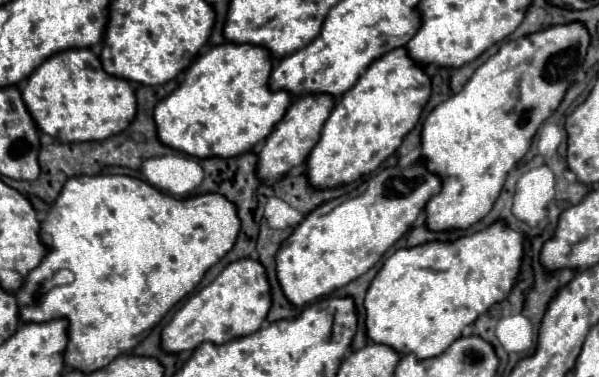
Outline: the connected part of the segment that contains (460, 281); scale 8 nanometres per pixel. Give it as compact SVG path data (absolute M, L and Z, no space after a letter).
M496 219L474 235L460 237L456 241L428 241L416 247L398 249L386 259L378 275L374 277L366 293L366 327L368 337L374 343L384 343L396 349L400 355L414 353L418 359L428 359L444 353L452 341L462 335L462 329L472 325L478 315L492 305L504 301L510 289L516 285L524 257L524 233L512 229L504 219Z

